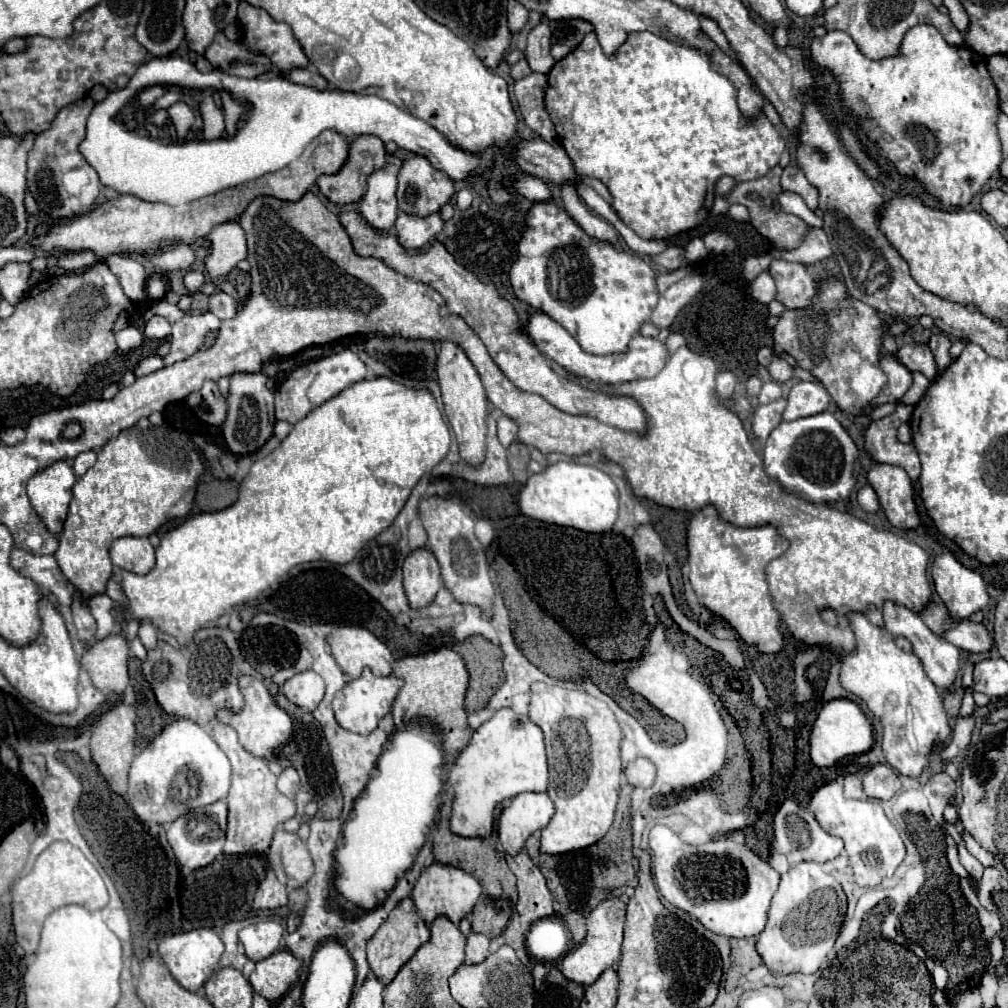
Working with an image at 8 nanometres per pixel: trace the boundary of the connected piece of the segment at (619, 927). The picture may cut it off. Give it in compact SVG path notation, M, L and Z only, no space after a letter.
M607 898L599 902L599 906L589 914L587 918L587 938L573 948L573 952L567 952L567 956L561 960L561 972L565 978L589 986L593 984L603 970L611 968L619 962L621 952L621 940L623 940L623 924L625 924L625 904L619 898Z

